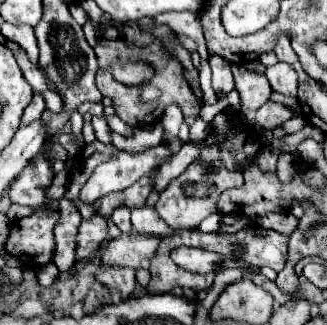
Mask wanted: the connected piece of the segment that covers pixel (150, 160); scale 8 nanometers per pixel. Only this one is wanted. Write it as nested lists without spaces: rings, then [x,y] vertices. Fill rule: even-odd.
[[[163,144],[155,146],[151,150],[145,150],[141,154],[119,152],[117,158],[105,162],[105,164],[99,164],[99,168],[87,180],[85,190],[79,192],[79,198],[83,202],[91,204],[109,192],[125,190],[129,184],[139,180],[139,176],[147,176],[149,172],[157,170],[171,156],[173,156],[173,152],[169,152],[167,146],[163,146]]]

